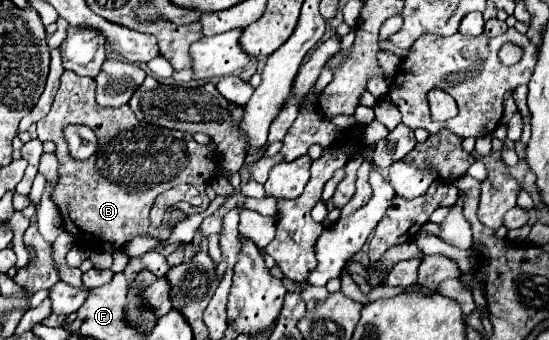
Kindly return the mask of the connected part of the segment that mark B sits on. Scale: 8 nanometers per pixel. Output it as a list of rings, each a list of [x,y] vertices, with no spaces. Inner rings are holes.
[[[64,72],[50,114],[36,124],[38,138],[52,140],[58,146],[56,156],[60,160],[60,182],[52,194],[52,202],[64,220],[64,228],[74,236],[76,246],[90,252],[106,250],[114,254],[116,250],[124,250],[134,236],[168,240],[170,230],[160,230],[150,224],[150,208],[156,196],[170,190],[170,184],[178,186],[184,182],[204,192],[208,176],[214,176],[218,168],[216,146],[200,146],[194,142],[190,132],[146,126],[132,116],[130,106],[98,106],[94,92],[96,84],[92,78]],[[72,118],[76,118],[76,124],[92,128],[98,138],[96,152],[82,162],[70,158],[62,134],[62,128],[72,124]]]

